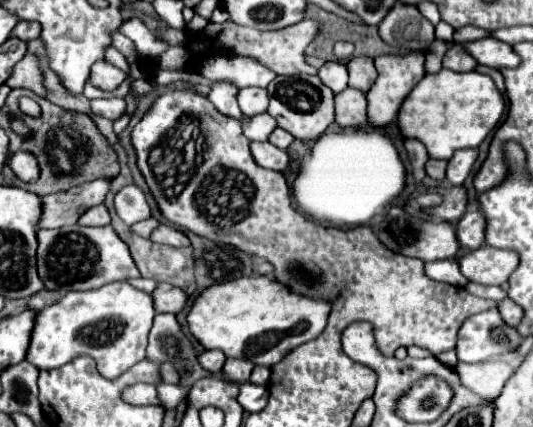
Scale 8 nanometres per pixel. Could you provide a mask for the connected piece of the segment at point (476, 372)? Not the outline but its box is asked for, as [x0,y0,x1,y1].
[457,360,511,400]

